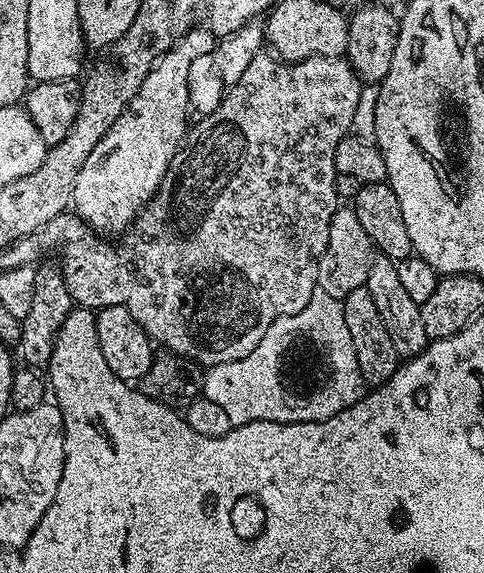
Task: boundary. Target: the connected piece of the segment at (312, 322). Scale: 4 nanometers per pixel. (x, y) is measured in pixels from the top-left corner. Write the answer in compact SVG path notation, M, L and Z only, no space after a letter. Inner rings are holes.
M319 290L311 295L300 313L272 321L264 341L248 357L221 363L205 372L202 395L220 405L232 424L324 421L362 398L364 384L356 361L356 345L352 345L341 302Z

